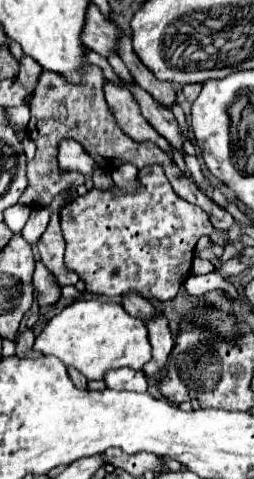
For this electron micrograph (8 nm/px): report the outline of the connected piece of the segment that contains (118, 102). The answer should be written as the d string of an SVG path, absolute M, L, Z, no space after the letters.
M106 83L104 87L104 93L106 93L106 101L108 101L108 107L112 111L112 115L116 117L120 129L134 141L154 141L162 147L162 151L166 151L172 161L174 161L174 155L172 155L172 147L170 143L158 135L158 131L142 117L140 113L140 105L136 103L134 95L130 93L128 87L116 87L112 83Z

